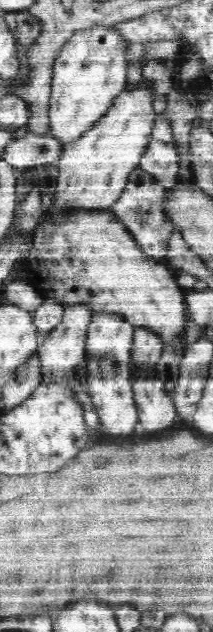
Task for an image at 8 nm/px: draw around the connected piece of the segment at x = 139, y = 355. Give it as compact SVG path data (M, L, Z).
M135 327L130 350L130 376L132 382L136 379L146 379L156 376L157 364L161 359L163 344L160 339L148 329Z

